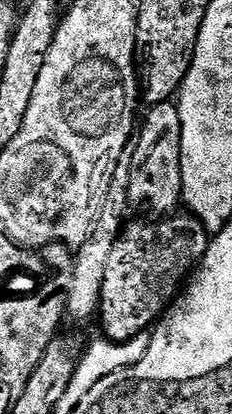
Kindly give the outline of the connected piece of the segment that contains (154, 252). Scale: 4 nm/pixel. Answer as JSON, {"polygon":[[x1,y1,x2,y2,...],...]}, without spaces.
{"polygon":[[187,211,180,212,178,215,164,216,156,220,159,221,156,225,150,225,147,221,134,221,123,226,123,233,113,246,105,270,105,283,101,287,97,321,103,324,102,336,110,341,129,341,150,330,159,318,168,312,169,306,178,298,185,282,196,272,199,262,207,253,209,244,207,228]]}

